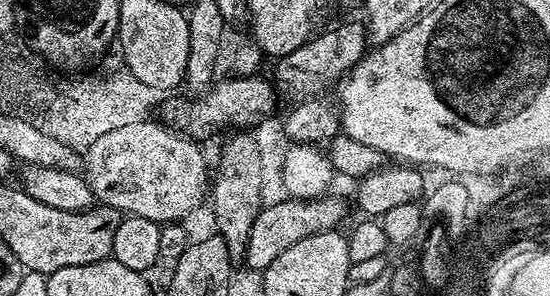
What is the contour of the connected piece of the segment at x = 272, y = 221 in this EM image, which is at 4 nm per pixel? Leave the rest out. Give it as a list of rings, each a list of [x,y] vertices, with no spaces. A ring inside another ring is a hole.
[[[322,196],[319,198],[301,199],[284,197],[284,202],[264,205],[257,220],[253,220],[253,232],[249,232],[249,244],[245,255],[245,263],[251,270],[262,272],[285,252],[285,248],[293,248],[297,240],[305,240],[305,236],[320,234],[326,230],[339,230],[347,210],[339,198]]]

